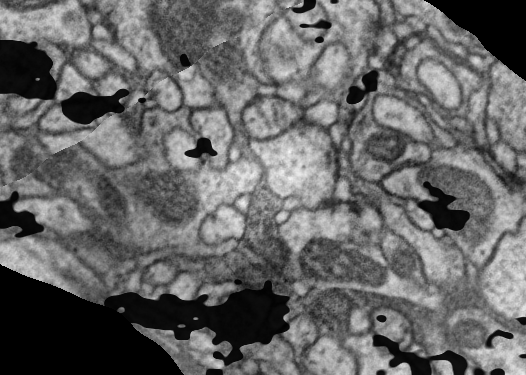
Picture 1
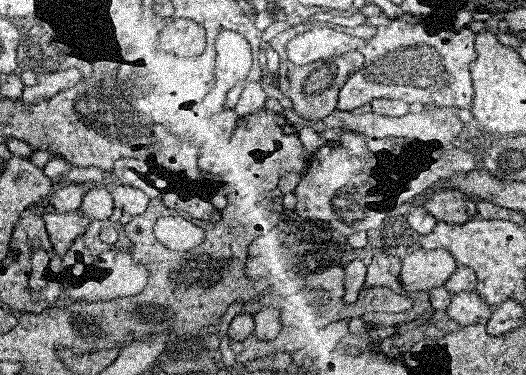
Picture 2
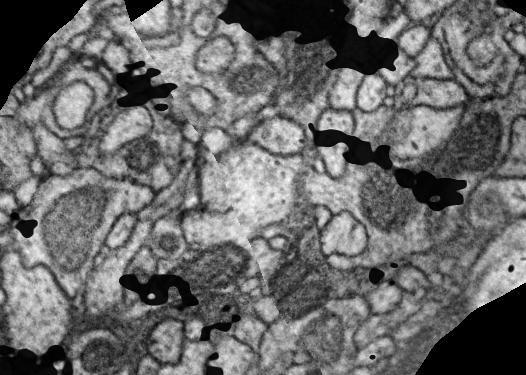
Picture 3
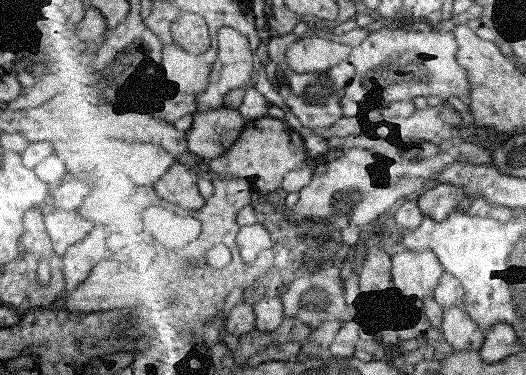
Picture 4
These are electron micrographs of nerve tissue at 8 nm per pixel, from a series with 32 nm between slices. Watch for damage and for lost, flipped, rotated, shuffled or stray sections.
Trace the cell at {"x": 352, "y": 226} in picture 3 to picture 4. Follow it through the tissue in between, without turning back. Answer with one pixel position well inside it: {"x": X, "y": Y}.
{"x": 252, "y": 239}

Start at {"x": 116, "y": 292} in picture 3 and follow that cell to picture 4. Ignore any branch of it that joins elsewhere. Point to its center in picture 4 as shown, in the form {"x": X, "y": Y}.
{"x": 436, "y": 125}

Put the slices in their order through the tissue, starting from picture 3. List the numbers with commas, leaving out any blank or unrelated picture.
3, 1, 2, 4

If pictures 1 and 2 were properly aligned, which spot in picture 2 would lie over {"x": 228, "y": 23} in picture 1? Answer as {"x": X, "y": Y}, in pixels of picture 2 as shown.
{"x": 144, "y": 78}

